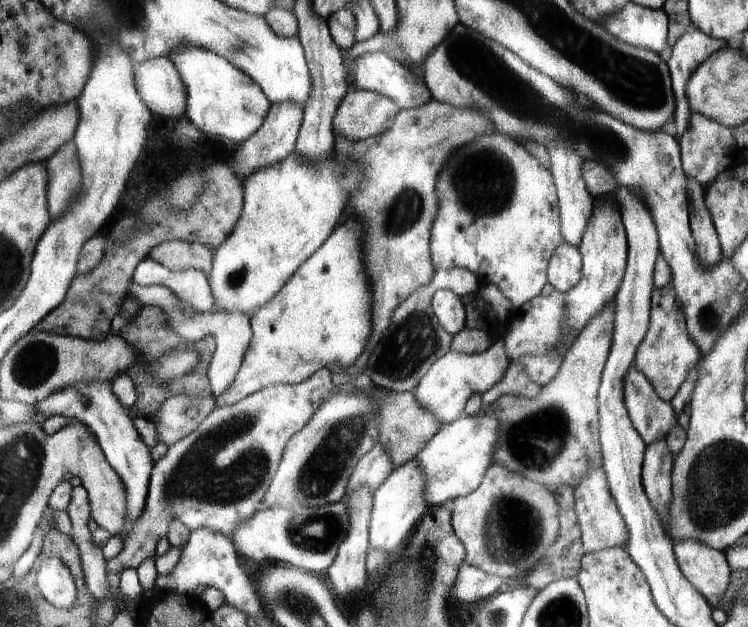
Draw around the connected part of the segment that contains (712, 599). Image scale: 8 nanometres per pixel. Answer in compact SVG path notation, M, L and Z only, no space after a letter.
M696 541L674 544L673 550L682 574L712 608L718 607L729 590L732 578L732 567L724 552Z

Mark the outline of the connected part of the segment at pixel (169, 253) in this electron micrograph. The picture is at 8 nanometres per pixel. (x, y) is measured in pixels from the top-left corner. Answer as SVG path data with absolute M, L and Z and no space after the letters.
M171 240L161 242L151 250L149 256L158 261L164 268L171 271L187 271L200 269L210 283L212 271L211 249L203 244Z

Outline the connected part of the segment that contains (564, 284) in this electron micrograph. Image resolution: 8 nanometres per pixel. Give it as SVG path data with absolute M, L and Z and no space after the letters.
M566 242L554 252L548 266L548 284L557 291L568 293L583 276L580 248Z

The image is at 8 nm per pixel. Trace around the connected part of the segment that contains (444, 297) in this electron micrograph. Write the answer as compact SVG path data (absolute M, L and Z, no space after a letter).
M451 289L437 290L432 297L431 307L438 322L452 336L460 333L465 328L465 303Z

